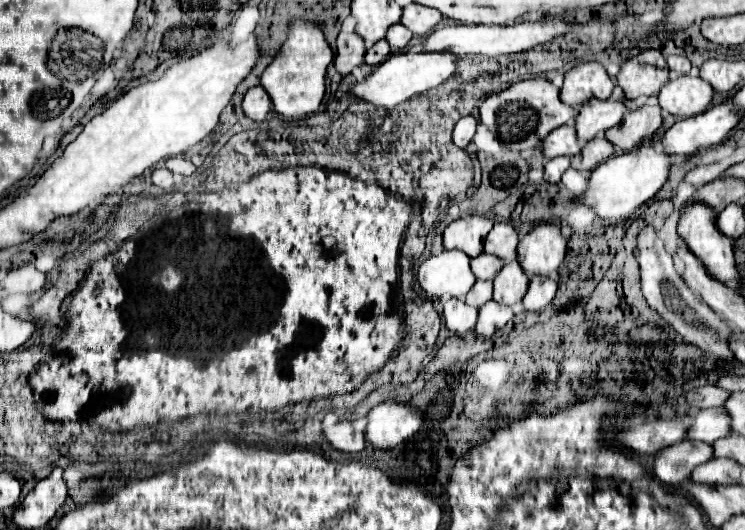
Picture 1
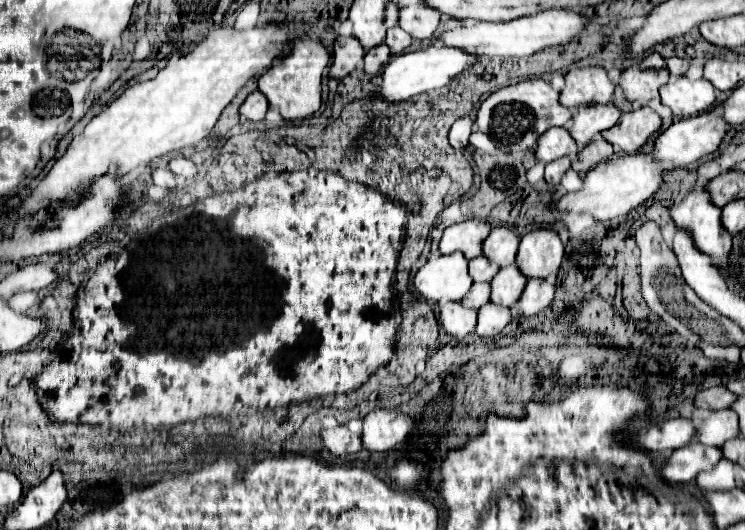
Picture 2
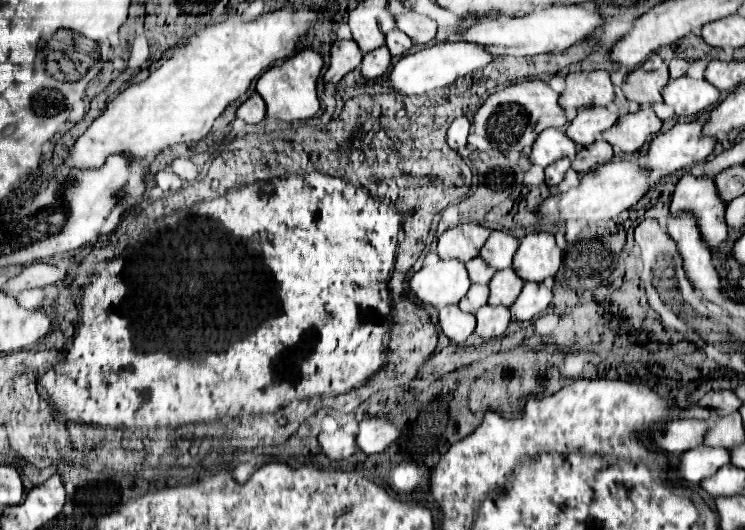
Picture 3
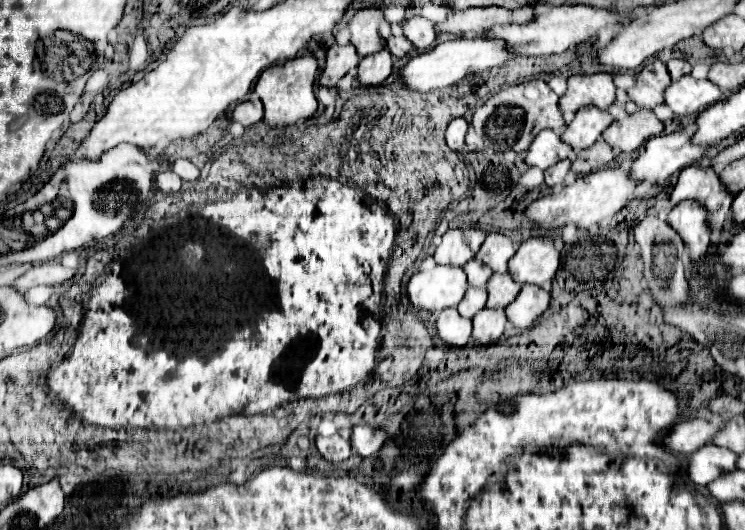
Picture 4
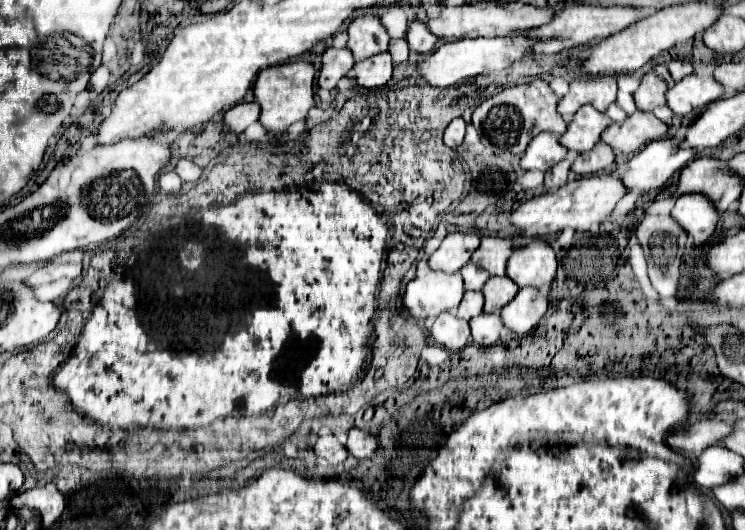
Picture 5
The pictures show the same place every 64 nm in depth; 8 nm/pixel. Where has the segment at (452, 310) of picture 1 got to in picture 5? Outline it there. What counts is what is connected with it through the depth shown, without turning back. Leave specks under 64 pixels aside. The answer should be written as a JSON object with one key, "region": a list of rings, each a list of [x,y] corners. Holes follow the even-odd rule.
{"region":[[[442,312],[436,318],[430,334],[438,346],[444,346],[448,352],[458,352],[468,344],[470,328],[468,328],[468,322],[456,318],[456,314]]]}

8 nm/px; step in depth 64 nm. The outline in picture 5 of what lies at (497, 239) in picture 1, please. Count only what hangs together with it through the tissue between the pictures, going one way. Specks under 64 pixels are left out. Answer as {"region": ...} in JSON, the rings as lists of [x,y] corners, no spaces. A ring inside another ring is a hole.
{"region":[[[482,238],[480,248],[472,254],[472,264],[488,270],[492,276],[506,274],[506,262],[512,256],[514,246],[504,238]]]}

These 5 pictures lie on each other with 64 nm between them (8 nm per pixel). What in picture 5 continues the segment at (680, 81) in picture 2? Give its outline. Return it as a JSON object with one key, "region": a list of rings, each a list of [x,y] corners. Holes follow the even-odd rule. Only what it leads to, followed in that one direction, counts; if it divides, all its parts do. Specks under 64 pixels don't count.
{"region":[[[696,74],[684,76],[666,94],[668,106],[678,116],[686,116],[694,110],[704,110],[710,102],[722,100],[722,96],[724,96],[722,84],[718,84],[712,76],[696,76]]]}

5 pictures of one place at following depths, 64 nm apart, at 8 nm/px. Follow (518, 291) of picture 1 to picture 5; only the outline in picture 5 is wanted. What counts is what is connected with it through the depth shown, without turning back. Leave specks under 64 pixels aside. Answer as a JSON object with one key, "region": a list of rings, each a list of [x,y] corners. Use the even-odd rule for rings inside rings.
{"region":[[[490,276],[484,284],[484,314],[498,312],[504,304],[508,304],[520,288],[508,276]]]}

